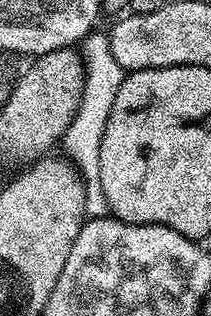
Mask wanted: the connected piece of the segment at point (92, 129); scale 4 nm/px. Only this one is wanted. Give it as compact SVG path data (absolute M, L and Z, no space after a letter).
M91 31L80 43L82 61L86 64L84 91L80 107L60 142L61 148L66 148L65 154L76 162L82 182L86 184L87 218L105 217L108 213L104 191L100 187L100 139L104 135L104 127L108 127L108 115L112 115L112 103L116 103L116 95L120 92L124 76L124 70L112 55L107 34L98 32Z

